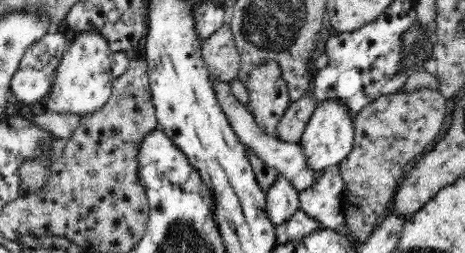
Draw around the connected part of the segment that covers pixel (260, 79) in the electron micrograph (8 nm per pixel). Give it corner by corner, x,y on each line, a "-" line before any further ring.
277,62
259,64
245,84
249,94
248,110
254,115
257,125
271,137
278,137
277,126
288,108
289,92
281,79

